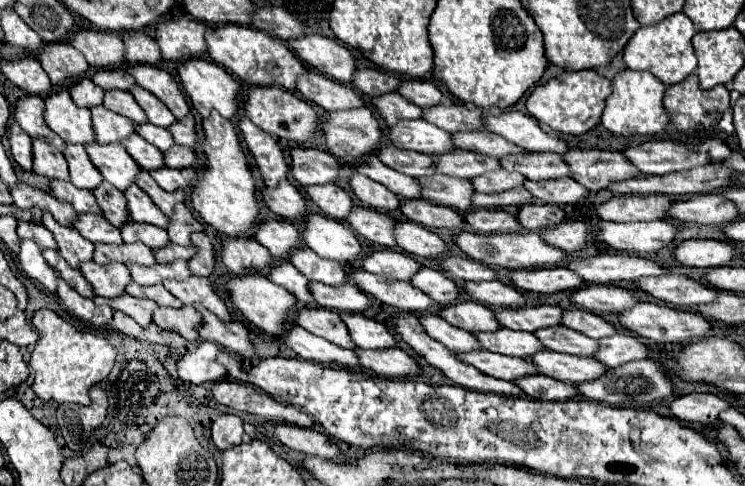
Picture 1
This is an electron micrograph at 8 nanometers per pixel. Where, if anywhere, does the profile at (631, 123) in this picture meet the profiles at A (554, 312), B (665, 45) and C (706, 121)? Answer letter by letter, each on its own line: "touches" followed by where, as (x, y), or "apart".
A: apart
B: touches (650, 72)
C: touches (664, 107)

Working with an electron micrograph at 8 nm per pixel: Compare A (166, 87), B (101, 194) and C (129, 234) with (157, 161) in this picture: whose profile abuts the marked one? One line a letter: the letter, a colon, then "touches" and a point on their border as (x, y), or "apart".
A: apart
B: apart
C: apart

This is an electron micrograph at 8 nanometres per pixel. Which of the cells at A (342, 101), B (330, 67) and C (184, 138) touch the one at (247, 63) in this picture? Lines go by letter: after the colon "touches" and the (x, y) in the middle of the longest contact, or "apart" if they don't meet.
A: touches (298, 79)
B: touches (298, 57)
C: apart

